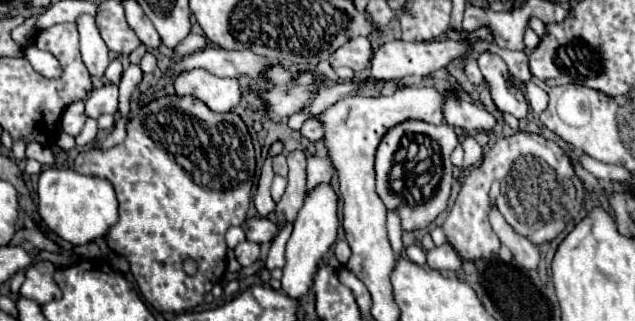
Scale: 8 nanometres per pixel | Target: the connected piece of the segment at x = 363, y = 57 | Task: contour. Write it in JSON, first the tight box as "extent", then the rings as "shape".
{"extent":[329,36,373,72],"shape":[[[359,36],[359,38],[349,40],[339,50],[335,50],[329,56],[329,64],[333,68],[347,66],[347,68],[351,68],[355,72],[361,72],[361,70],[365,70],[365,68],[371,66],[371,56],[373,56],[373,50],[371,50],[369,40],[365,36]]]}

